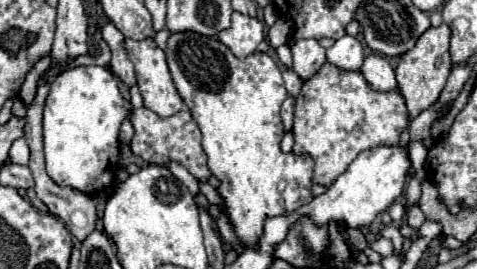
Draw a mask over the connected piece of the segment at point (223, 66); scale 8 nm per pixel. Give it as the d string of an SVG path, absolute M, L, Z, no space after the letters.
M172 32L168 38L166 58L176 90L202 130L202 148L208 156L208 168L220 180L218 192L224 198L224 210L234 232L244 246L256 246L266 218L292 212L312 200L312 158L282 154L280 150L280 140L284 136L280 106L288 98L282 72L268 54L254 52L248 58L236 58L216 36L208 38L196 32Z

